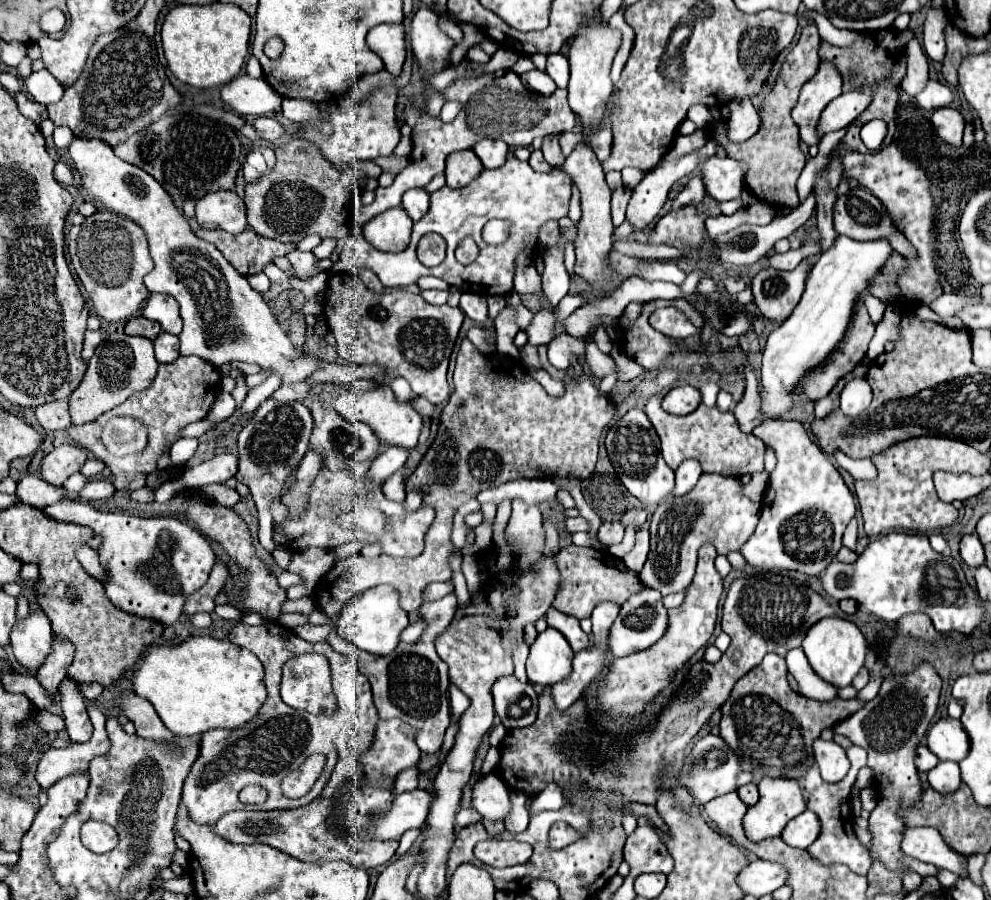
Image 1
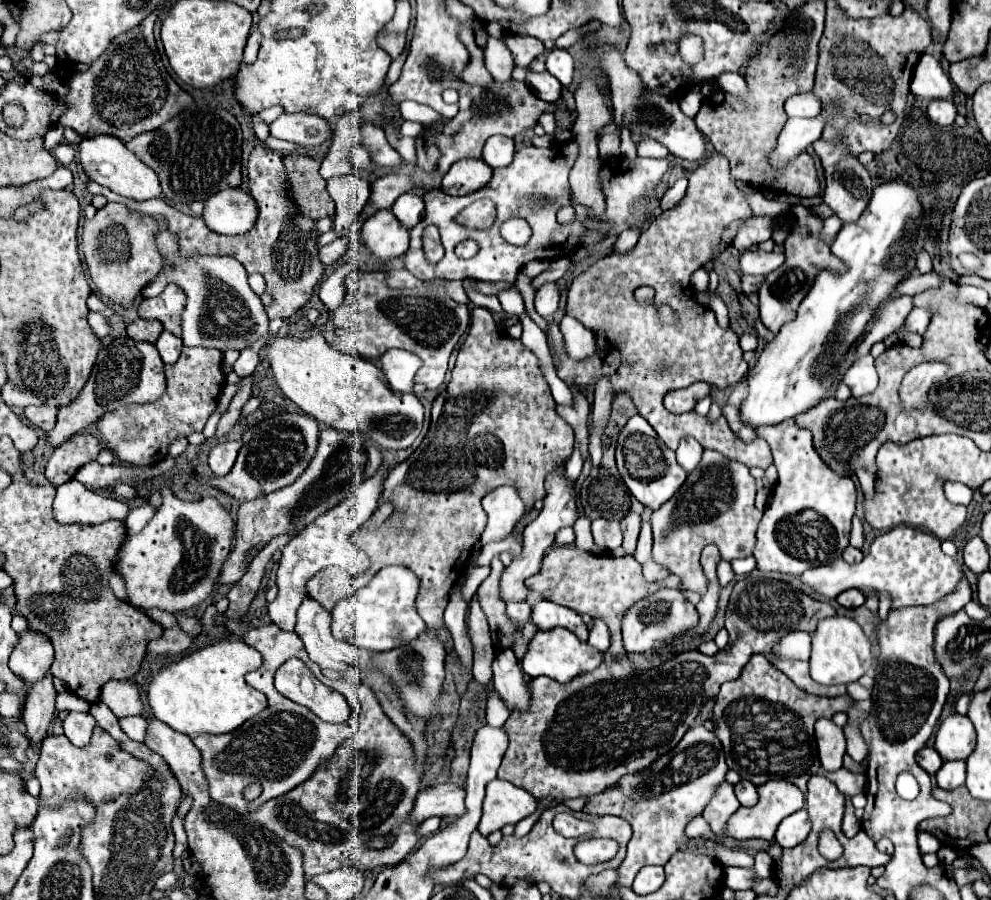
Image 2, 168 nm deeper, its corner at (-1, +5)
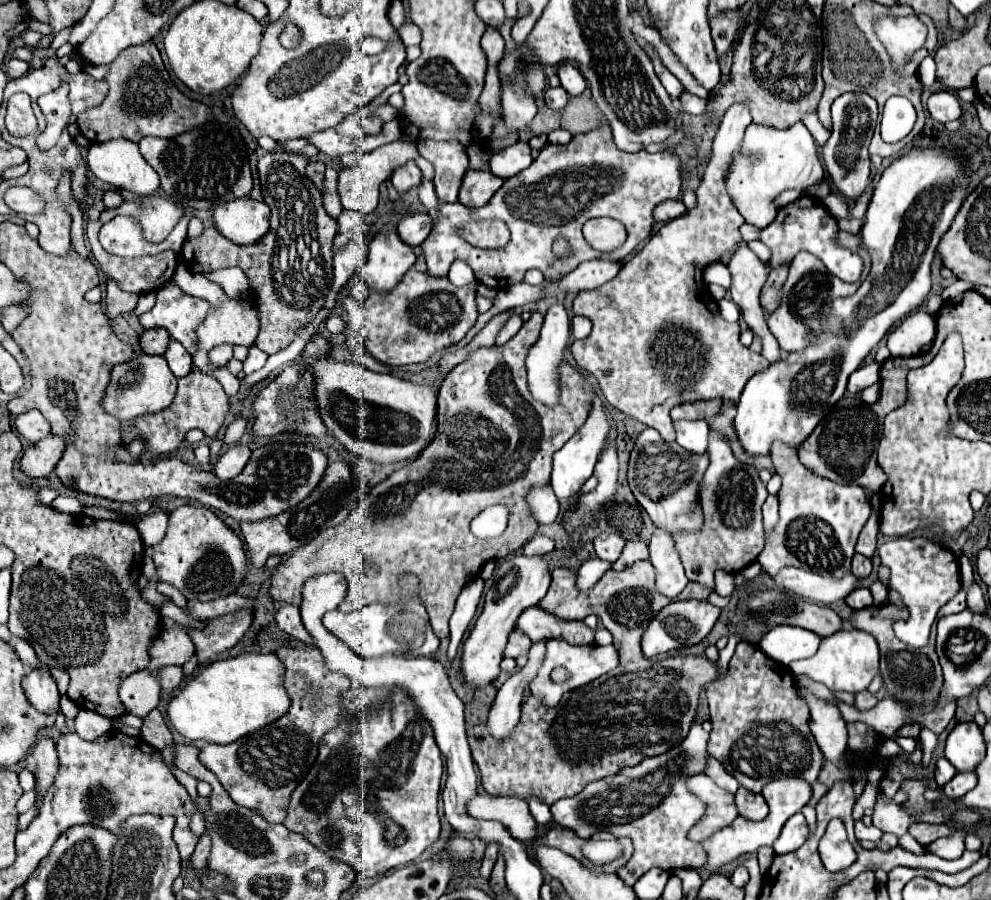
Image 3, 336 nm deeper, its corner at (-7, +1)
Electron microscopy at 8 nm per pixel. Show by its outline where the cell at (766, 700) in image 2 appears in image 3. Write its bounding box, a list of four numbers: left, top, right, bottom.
[706,641,824,793]

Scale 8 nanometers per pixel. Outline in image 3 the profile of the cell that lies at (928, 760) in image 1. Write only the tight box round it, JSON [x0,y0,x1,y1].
[934,757,956,787]

